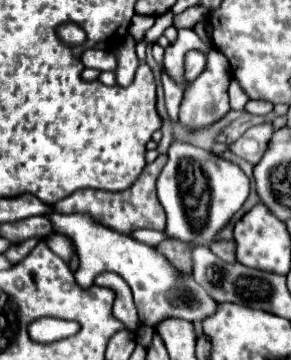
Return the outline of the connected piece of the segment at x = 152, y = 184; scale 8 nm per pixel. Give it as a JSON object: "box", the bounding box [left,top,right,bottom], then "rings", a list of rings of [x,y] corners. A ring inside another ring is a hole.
{"box":[54,154,166,232],"rings":[[[160,154],[152,164],[144,166],[144,172],[140,178],[132,184],[132,188],[122,192],[104,192],[104,190],[78,190],[76,194],[70,194],[68,198],[54,204],[56,212],[72,214],[82,212],[94,216],[98,222],[106,224],[108,228],[114,228],[118,232],[134,232],[138,228],[152,228],[152,230],[164,230],[166,226],[166,214],[164,208],[156,196],[156,178],[160,170],[166,164],[166,154]]]}

